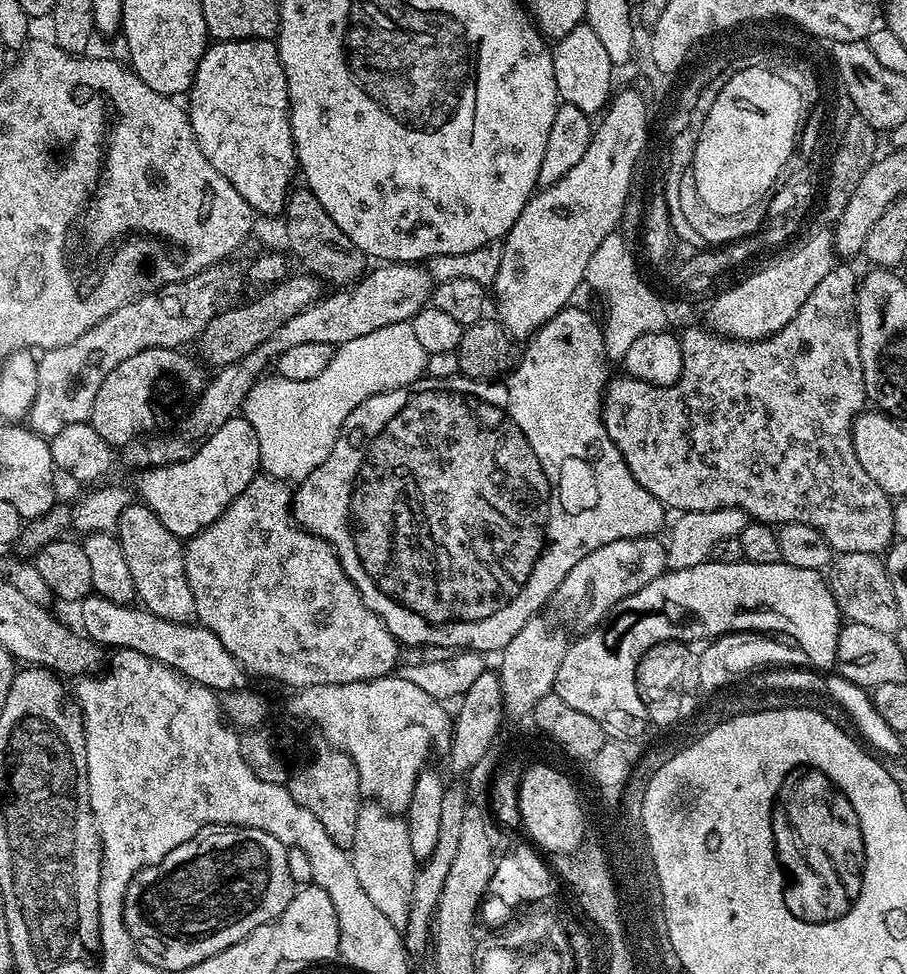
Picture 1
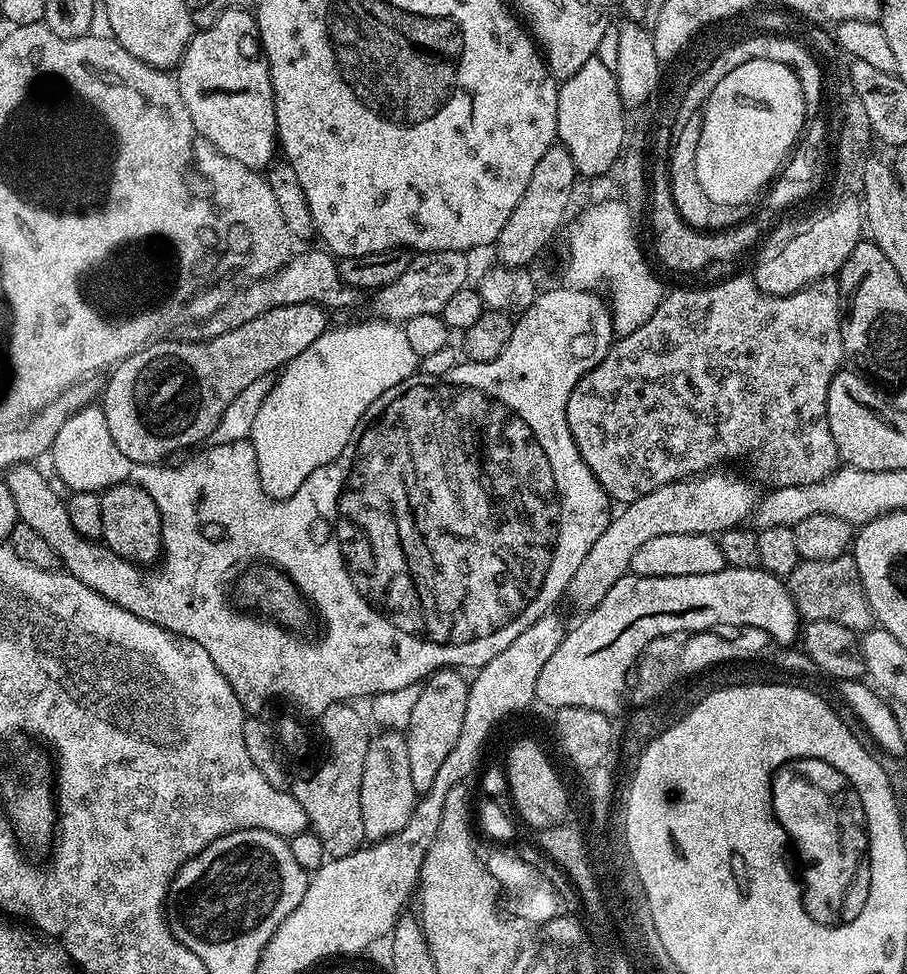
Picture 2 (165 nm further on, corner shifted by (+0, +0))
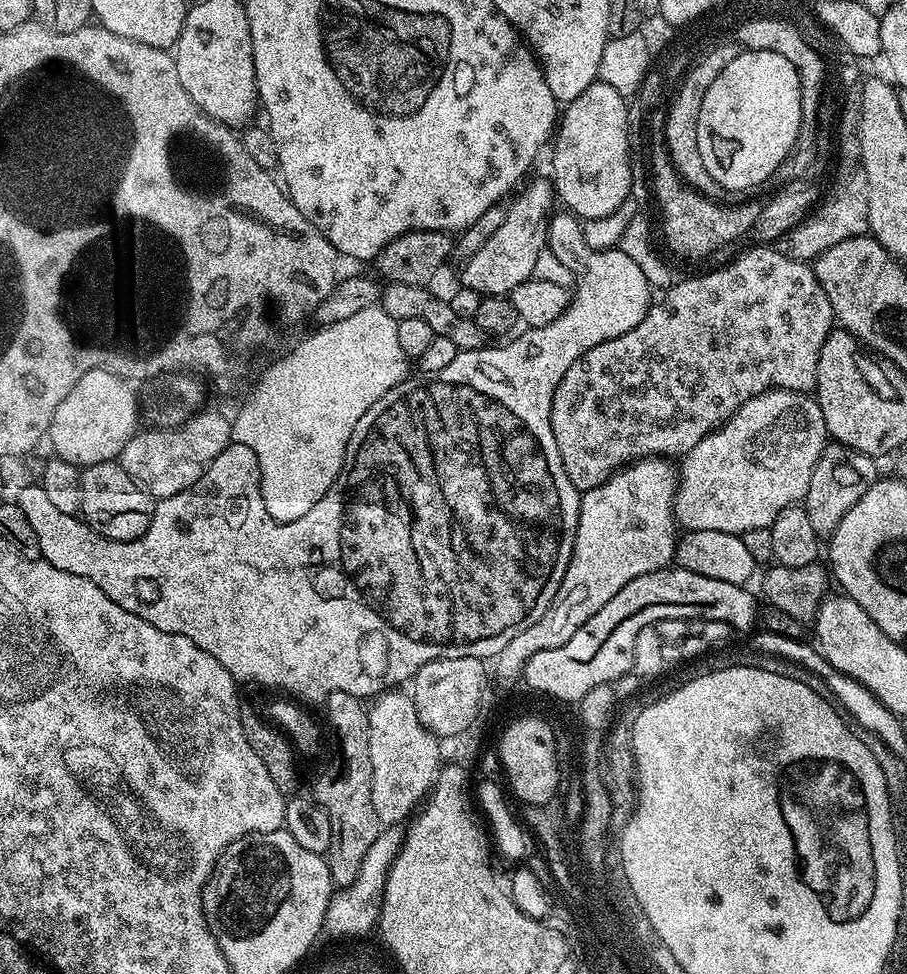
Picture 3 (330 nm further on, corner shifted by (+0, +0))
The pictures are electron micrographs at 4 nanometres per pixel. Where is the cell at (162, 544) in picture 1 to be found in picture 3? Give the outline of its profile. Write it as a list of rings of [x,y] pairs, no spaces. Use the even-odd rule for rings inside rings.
[[[116,460],[87,465],[80,473],[80,485],[82,506],[79,515],[99,536],[106,536],[109,540],[133,540],[146,534],[156,509],[156,500],[139,488]]]

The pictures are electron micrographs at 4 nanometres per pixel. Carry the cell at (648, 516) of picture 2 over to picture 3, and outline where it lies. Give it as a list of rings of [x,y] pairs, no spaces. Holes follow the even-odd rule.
[[[772,388],[750,398],[724,425],[706,434],[706,438],[679,461],[674,501],[679,527],[689,532],[722,530],[737,534],[771,528],[774,518],[778,518],[782,510],[803,501],[810,486],[810,474],[814,474],[814,466],[829,440],[826,418],[822,418],[822,406],[815,395]]]

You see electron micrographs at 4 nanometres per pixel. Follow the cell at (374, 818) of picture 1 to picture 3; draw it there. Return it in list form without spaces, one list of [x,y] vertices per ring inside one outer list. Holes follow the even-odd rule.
[[[407,691],[380,693],[371,701],[368,716],[374,810],[381,825],[400,826],[417,811],[418,805],[432,791],[436,775],[442,767],[440,741],[419,720],[418,710]]]

